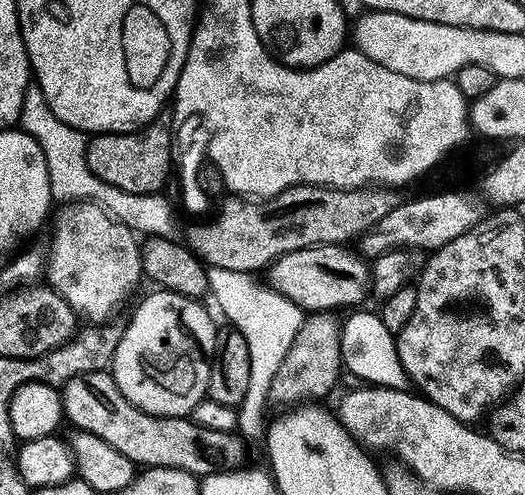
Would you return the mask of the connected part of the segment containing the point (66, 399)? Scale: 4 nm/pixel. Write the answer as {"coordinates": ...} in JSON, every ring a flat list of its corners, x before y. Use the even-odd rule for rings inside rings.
{"coordinates":[[94,371,85,376,71,378,60,387,61,402,65,412,64,420,70,421,70,426,91,431,91,435,99,435,103,443,111,443,115,451,127,455,134,466,155,468,177,468,184,472,191,472,196,475,208,475,224,470,226,467,237,467,242,464,245,457,245,445,240,441,242,438,236,432,211,431,198,425,188,416,183,417,153,417,147,411,132,405,119,391,112,372]]}

